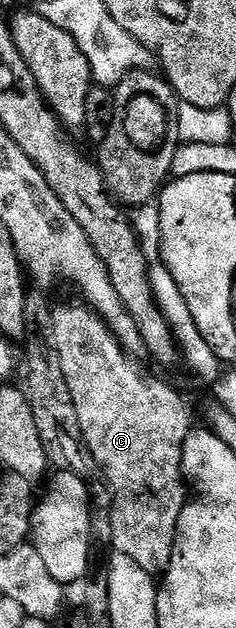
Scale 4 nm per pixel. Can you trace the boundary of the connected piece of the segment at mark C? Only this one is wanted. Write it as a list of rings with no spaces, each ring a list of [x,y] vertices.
[[[89,306],[53,307],[55,314],[56,339],[60,351],[61,367],[72,394],[77,419],[83,440],[92,452],[92,456],[101,466],[104,478],[110,481],[110,501],[113,549],[128,556],[144,572],[161,576],[170,567],[174,555],[176,528],[180,512],[188,501],[188,482],[184,477],[184,440],[192,433],[190,410],[186,402],[166,382],[158,378],[149,378],[141,370],[139,363],[126,353],[118,343],[106,321],[95,314]]]

